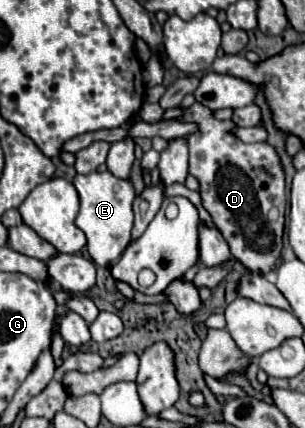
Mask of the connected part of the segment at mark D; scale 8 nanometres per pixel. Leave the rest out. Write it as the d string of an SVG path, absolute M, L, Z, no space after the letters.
M195 103L185 109L185 121L195 121L199 131L195 135L187 135L189 139L189 173L195 175L201 183L201 199L203 207L209 211L215 227L221 231L227 241L231 255L241 261L249 271L267 275L275 271L281 263L283 249L283 229L285 229L285 175L279 165L279 157L275 149L267 143L241 143L231 135L235 127L233 121L217 121L211 115L211 109Z

